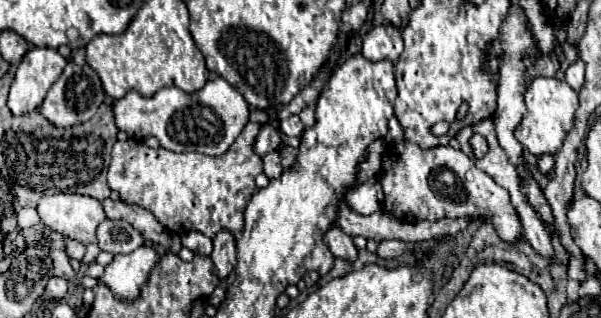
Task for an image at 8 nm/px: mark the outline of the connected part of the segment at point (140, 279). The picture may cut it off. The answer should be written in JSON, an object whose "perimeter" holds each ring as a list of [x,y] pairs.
{"perimeter":[[[140,246],[130,254],[114,256],[112,264],[106,266],[100,282],[110,286],[110,290],[122,300],[136,300],[140,288],[148,278],[148,272],[160,260],[160,254],[150,246]]]}

